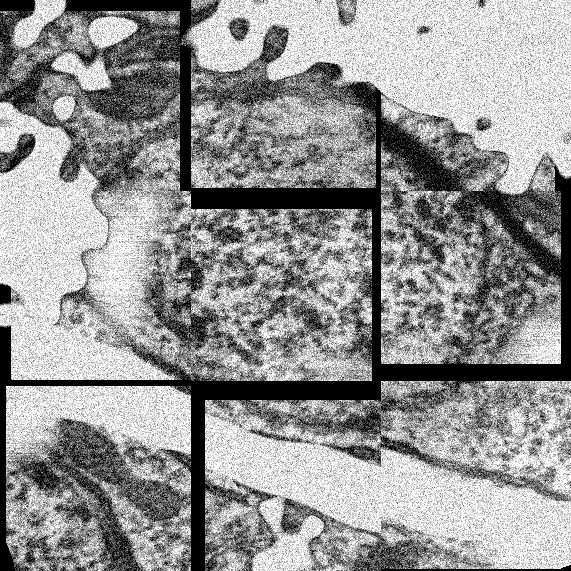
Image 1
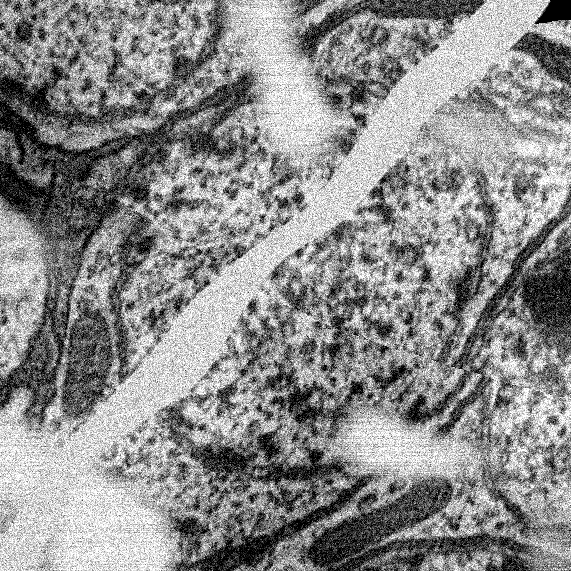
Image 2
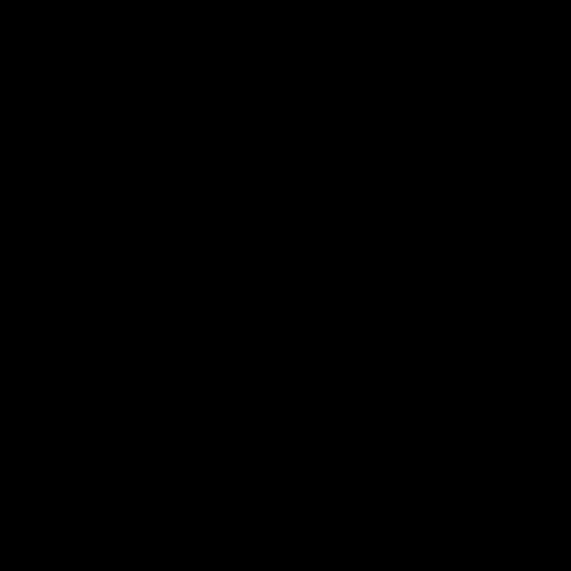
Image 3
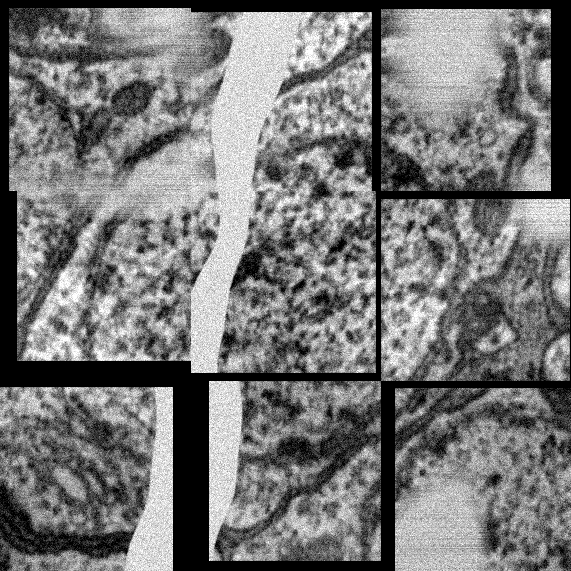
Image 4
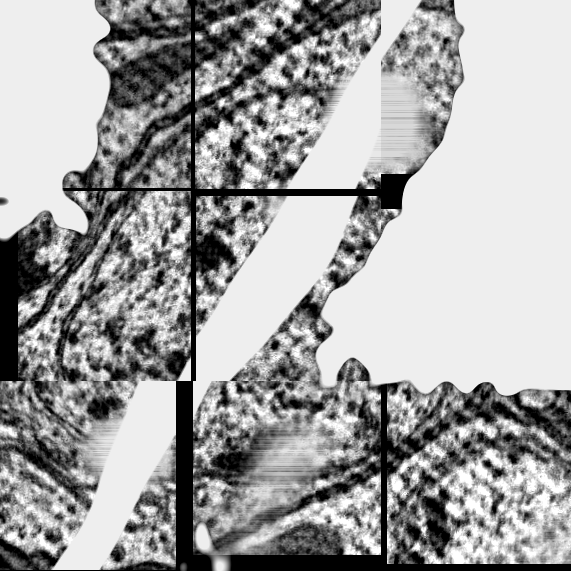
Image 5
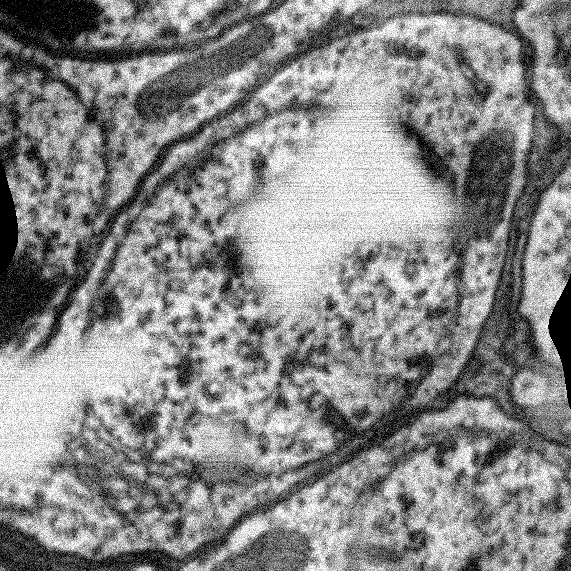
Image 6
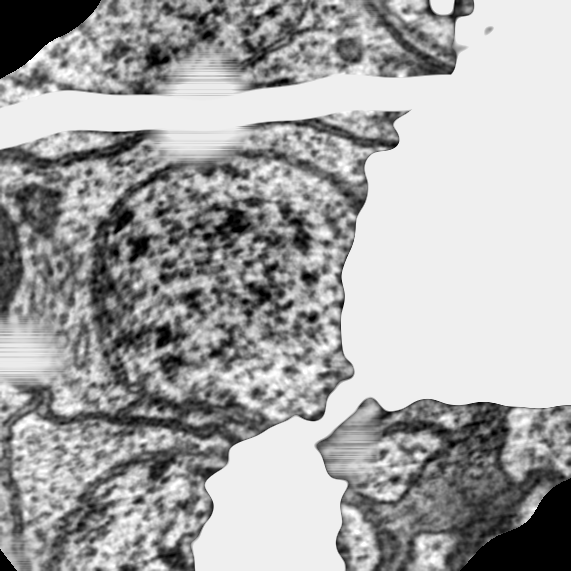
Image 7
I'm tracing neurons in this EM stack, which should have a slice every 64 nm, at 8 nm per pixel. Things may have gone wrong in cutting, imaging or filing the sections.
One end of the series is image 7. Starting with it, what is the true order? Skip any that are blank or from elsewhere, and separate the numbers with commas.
7, 4, 1, 2, 6, 5

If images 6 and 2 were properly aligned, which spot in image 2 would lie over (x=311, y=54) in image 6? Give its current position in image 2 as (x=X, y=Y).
(x=275, y=532)

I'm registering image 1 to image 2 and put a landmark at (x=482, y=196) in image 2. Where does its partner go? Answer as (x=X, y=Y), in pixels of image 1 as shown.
(x=454, y=392)

